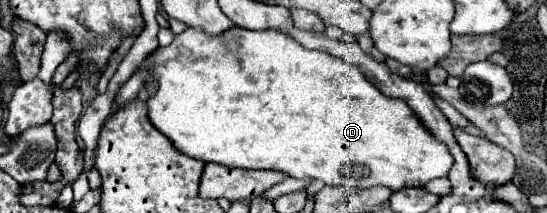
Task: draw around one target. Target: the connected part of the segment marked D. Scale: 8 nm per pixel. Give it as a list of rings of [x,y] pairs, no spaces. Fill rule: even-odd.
[[[187,28],[181,34],[175,36],[175,40],[165,46],[165,48],[157,48],[155,52],[151,52],[141,64],[139,68],[131,74],[131,78],[127,82],[123,82],[115,94],[113,100],[113,110],[119,110],[123,106],[127,106],[129,102],[135,102],[139,98],[139,92],[147,88],[147,78],[153,78],[157,82],[157,90],[153,96],[149,96],[147,104],[147,112],[149,112],[149,120],[151,124],[155,124],[155,128],[165,134],[175,150],[179,150],[181,154],[189,156],[189,158],[197,158],[203,162],[215,162],[221,166],[235,166],[235,168],[255,168],[255,170],[279,170],[285,172],[293,178],[317,178],[323,180],[325,184],[337,184],[337,186],[345,186],[349,190],[353,188],[371,188],[371,186],[389,186],[391,190],[401,190],[407,186],[425,186],[429,180],[433,178],[441,178],[447,176],[453,156],[449,154],[447,146],[443,142],[437,142],[425,128],[423,124],[417,120],[417,116],[411,112],[411,108],[397,98],[389,98],[385,94],[381,94],[361,72],[359,68],[355,68],[353,64],[343,62],[341,58],[329,56],[327,52],[319,52],[319,50],[307,50],[303,46],[299,46],[299,42],[295,42],[293,38],[289,38],[287,34],[279,32],[279,30],[265,30],[265,32],[251,32],[245,28],[231,28],[227,32],[223,32],[221,36],[215,38],[207,38],[201,30],[195,28]]]

